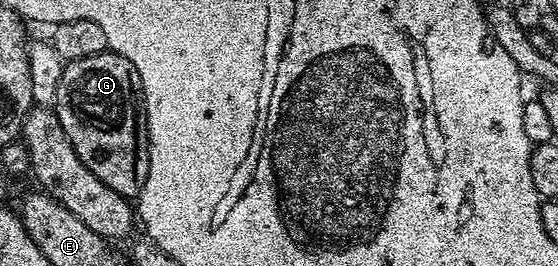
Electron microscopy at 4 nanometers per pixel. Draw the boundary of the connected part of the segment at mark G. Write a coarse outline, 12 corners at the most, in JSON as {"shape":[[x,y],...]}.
{"shape":[[65,62],[54,110],[82,165],[129,201],[150,157],[134,65]]}

